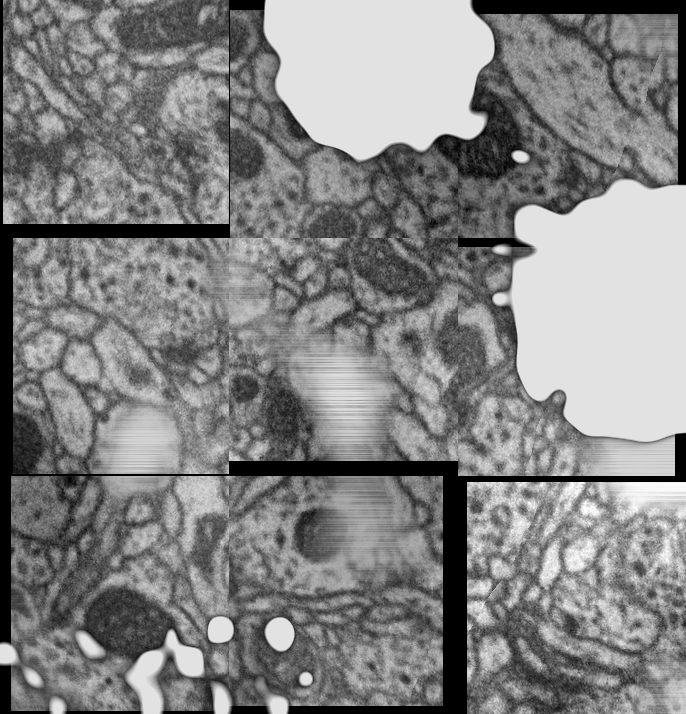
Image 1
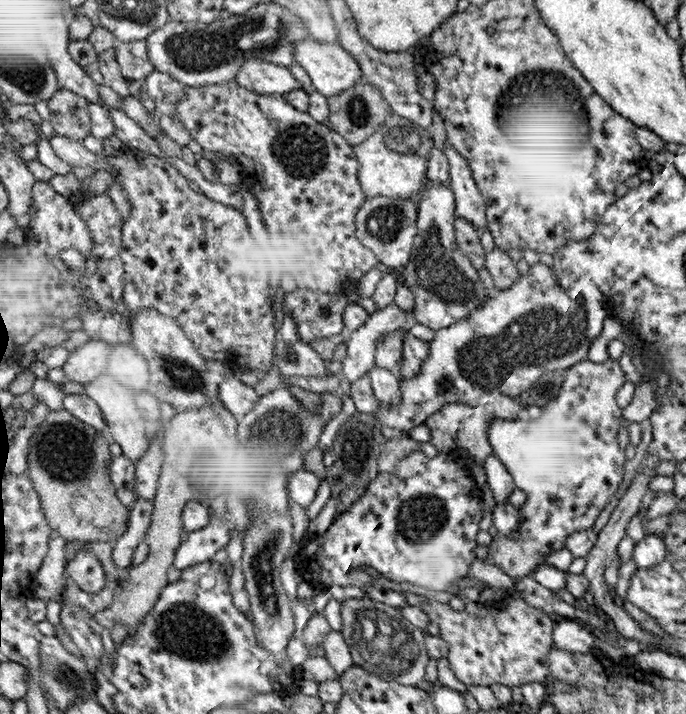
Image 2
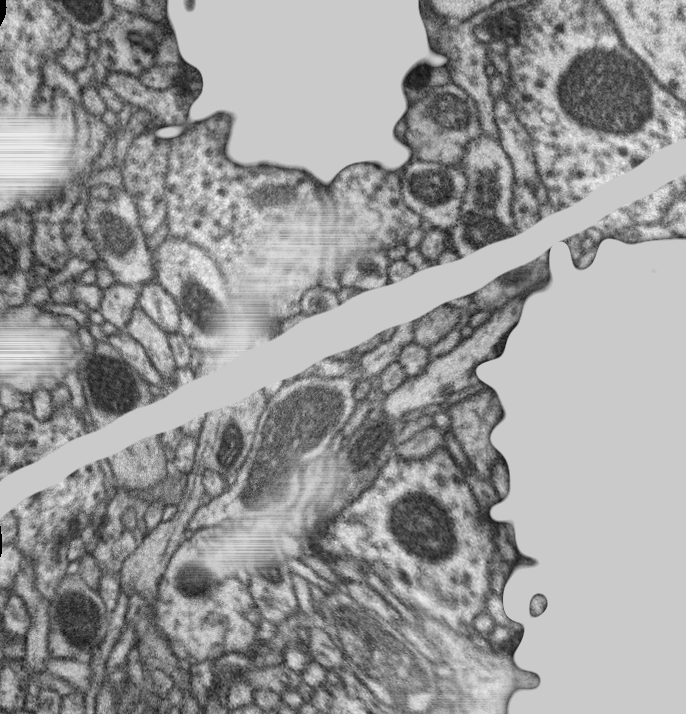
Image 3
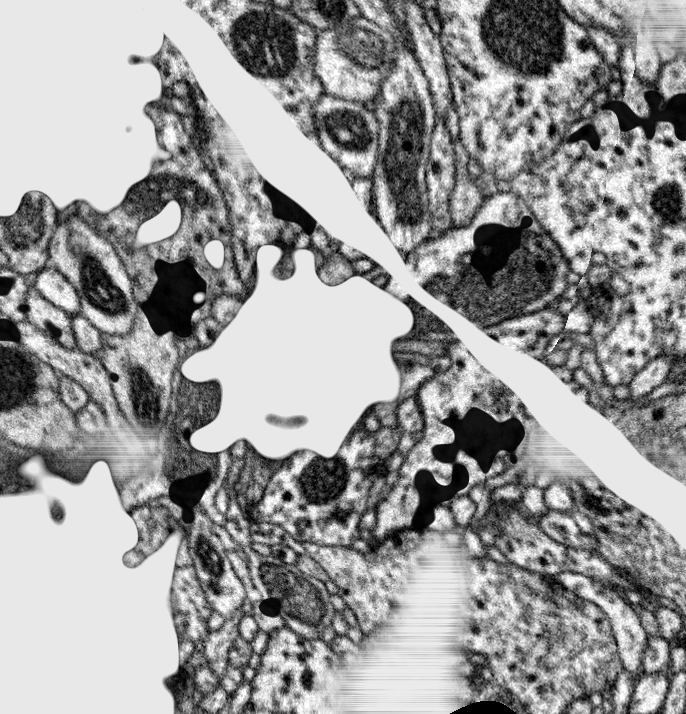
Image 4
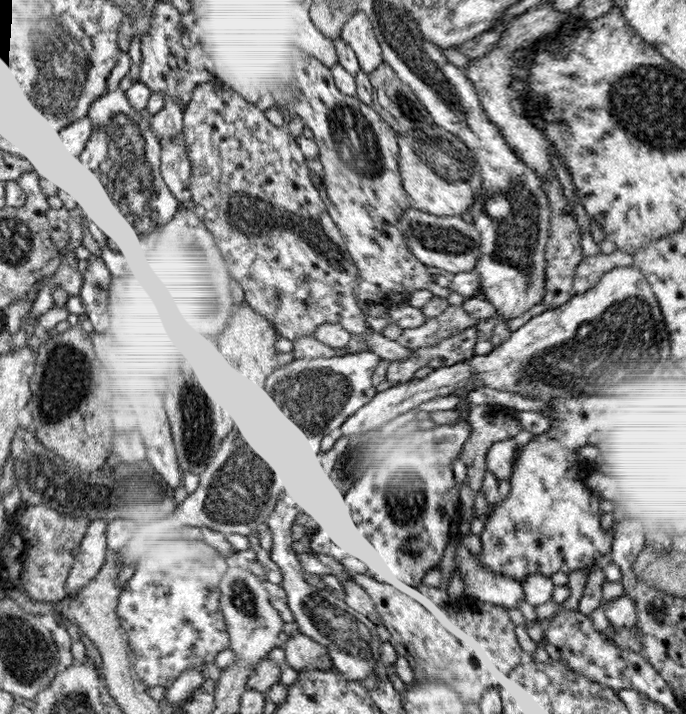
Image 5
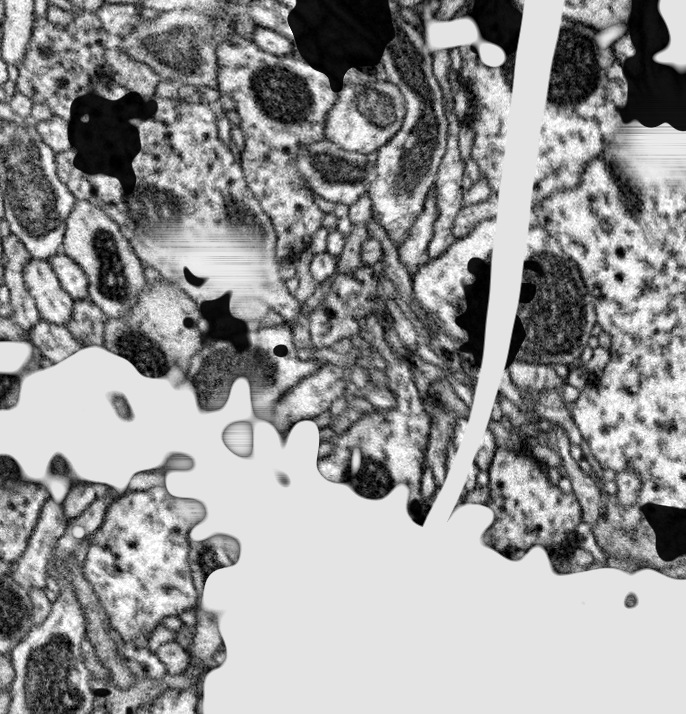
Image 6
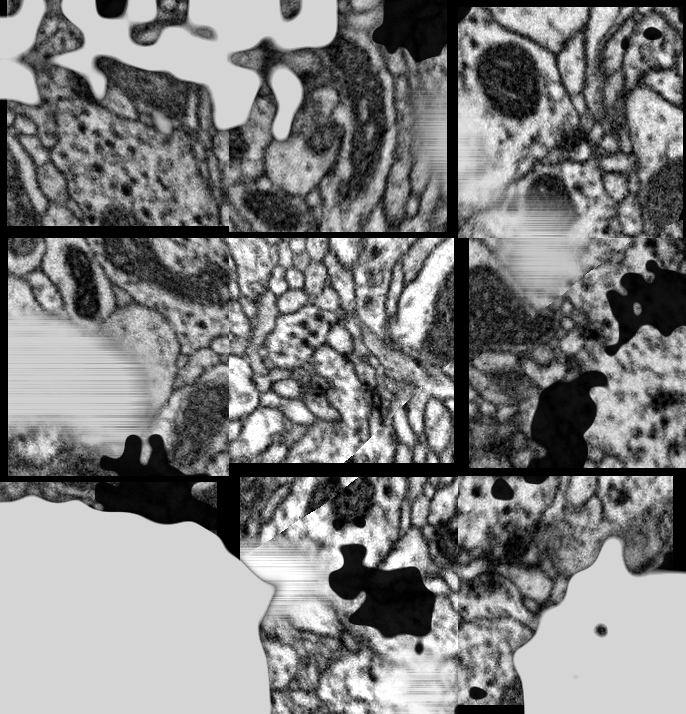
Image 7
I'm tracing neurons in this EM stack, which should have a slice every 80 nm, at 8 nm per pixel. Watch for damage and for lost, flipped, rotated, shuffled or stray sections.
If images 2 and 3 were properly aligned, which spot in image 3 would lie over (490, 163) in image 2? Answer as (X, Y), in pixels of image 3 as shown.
(545, 137)

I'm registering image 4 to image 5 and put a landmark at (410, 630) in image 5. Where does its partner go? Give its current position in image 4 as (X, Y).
(349, 574)

